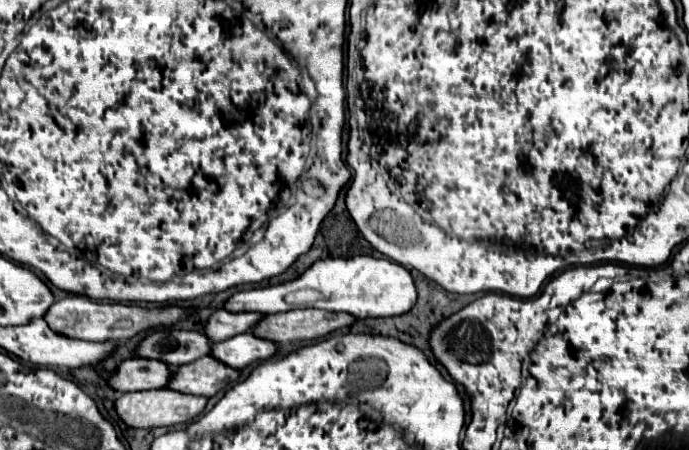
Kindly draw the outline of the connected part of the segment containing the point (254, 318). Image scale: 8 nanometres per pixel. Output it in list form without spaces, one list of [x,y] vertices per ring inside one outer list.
[[[219,309],[209,317],[207,327],[205,327],[205,335],[209,339],[213,339],[213,343],[219,343],[219,341],[225,341],[233,335],[251,331],[251,327],[255,327],[261,321],[261,317],[265,317],[265,315],[257,315],[257,313],[237,313],[237,315],[233,315],[231,311]]]

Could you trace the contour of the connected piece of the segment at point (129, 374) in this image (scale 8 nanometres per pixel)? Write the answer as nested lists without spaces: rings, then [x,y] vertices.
[[[129,359],[119,365],[109,385],[119,393],[143,391],[143,389],[163,389],[169,385],[173,369],[167,363],[153,359]]]

